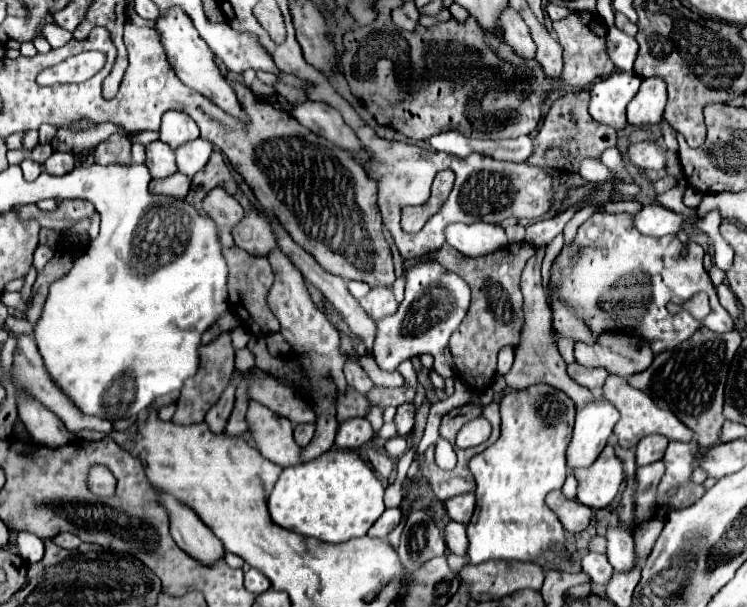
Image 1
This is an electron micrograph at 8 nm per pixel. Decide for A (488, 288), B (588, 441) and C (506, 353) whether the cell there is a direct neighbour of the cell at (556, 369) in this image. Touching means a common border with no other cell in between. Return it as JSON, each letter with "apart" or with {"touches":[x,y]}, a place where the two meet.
{"A":{"touches":[522,297]},"B":{"touches":[586,402]},"C":{"touches":[512,362]}}

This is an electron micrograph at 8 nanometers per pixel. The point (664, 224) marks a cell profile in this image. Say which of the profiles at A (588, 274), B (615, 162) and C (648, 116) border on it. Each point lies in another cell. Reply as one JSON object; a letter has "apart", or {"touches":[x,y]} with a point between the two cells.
{"A":{"touches":[646,234]},"B":"apart","C":"apart"}

